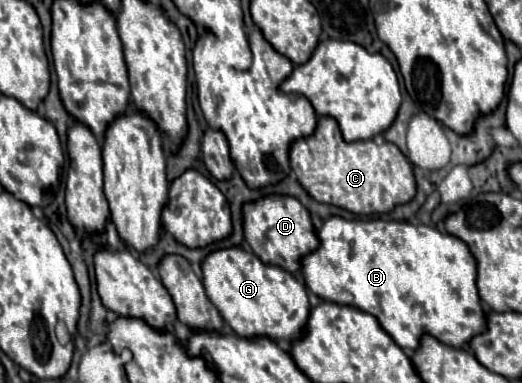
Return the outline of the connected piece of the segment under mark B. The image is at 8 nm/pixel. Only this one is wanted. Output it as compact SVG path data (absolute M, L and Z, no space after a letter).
M342 217L326 219L318 231L318 239L320 247L302 261L304 283L324 301L350 305L374 315L402 349L416 351L424 333L460 349L486 329L486 313L476 289L476 259L462 239L444 235L428 225L412 225L406 221L382 223L382 219L356 219L348 223Z

